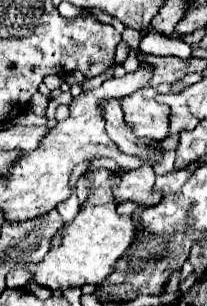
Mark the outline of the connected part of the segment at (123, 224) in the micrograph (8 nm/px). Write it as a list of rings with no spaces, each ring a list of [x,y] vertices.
[[[100,168],[94,170],[90,178],[94,182],[92,194],[84,202],[72,224],[66,226],[62,246],[58,250],[48,252],[42,262],[32,264],[28,268],[34,274],[34,280],[50,290],[66,290],[84,284],[98,286],[100,282],[104,282],[104,276],[112,272],[120,256],[128,252],[128,246],[132,246],[138,234],[138,222],[132,216],[120,216],[116,212],[116,202],[112,200],[112,188],[116,186],[116,180],[120,180],[116,172]]]

